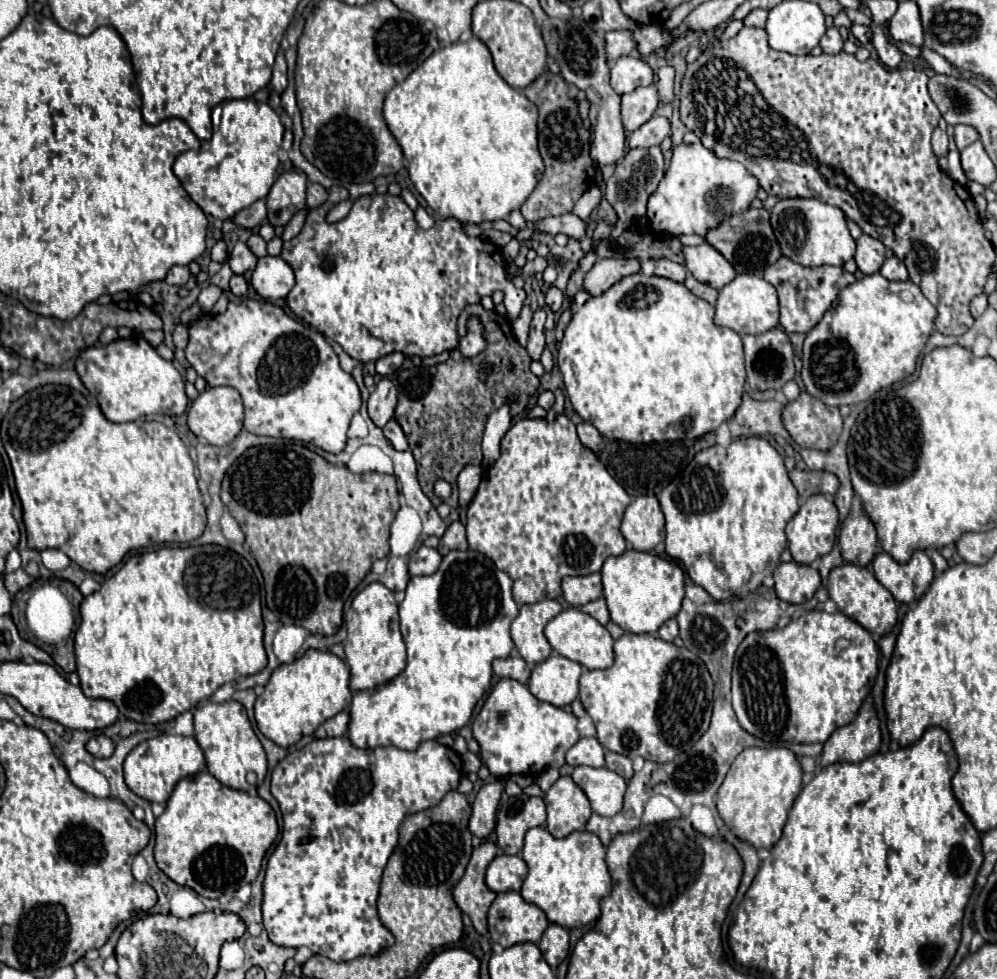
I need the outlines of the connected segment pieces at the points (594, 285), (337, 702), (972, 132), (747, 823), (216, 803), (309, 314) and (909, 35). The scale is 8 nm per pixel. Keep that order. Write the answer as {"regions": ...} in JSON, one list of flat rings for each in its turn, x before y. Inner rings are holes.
{"regions":[[[626,258,596,260,592,270,586,272,586,276,584,276,582,290,586,290,590,296,600,296,602,292,606,292,610,286,614,286,622,278,626,278,630,274,638,274,640,270,638,260,626,260]],[[308,650,302,658,278,666,264,692,256,698,254,716,260,732,282,748,294,746,302,736,314,734,314,730,346,710,352,700,350,670,348,666,328,650]],[[958,124,958,126,956,126,954,140,956,140,956,146,958,146,958,150,966,148,968,144,976,142,978,138,980,138,980,134,976,132,976,128,972,128,972,126,966,126,966,124]],[[752,746,738,754,732,768,722,782,716,806,722,820,732,828,738,838,744,838,754,848,772,848,786,824,788,812,802,788,802,766,800,758,786,746,760,748]],[[198,772,194,776,182,778,176,784,170,800,166,802,164,814,156,818,154,828,154,858,158,868,176,884,188,886,196,894,206,898,218,898,226,890,238,890,240,886,254,882,254,878,260,872,260,864,266,850,278,836,276,814,268,802,264,802,260,796,250,796,248,792,220,784,210,772]],[[330,190,330,198,322,206,310,208,302,232,290,242,284,242,280,256,294,270,296,276,296,284,286,296,288,308,300,320,318,328,318,332,322,332,328,340,336,340,342,350,354,360,376,362,390,352,424,358,440,354,444,350,454,350,460,344,460,336,456,330,460,312,468,304,480,302,480,298,496,290,504,292,505,308,510,320,518,318,526,292,512,284,506,272,506,260,502,258,502,250,490,242,464,234,464,228,458,220,438,220,430,230,424,230,418,226,414,212,400,196,370,194,354,200,352,210,344,220,328,224,324,220,326,212,336,202,338,200],[444,304,452,306,450,322,442,320]],[[902,2,896,10,896,14,890,20,888,34,896,42,908,42,914,46,922,46,924,34,920,24,920,12,914,2]]]}

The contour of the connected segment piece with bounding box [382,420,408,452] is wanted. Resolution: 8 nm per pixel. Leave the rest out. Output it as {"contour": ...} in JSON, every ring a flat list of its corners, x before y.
{"contour":[[390,420,382,430,384,430,384,436,388,438,388,442,390,442,396,450,400,450,400,452,408,450,406,436,404,436,404,432,402,432,402,428,398,426,398,422,396,422,396,420]]}

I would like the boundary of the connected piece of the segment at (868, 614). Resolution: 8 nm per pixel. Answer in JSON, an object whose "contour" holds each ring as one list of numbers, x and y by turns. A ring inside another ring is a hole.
{"contour":[[842,564,830,570,828,578,828,594,836,602,838,610,856,620,860,626,864,626,868,632,884,636,894,630,898,622,898,606,894,596,876,580,876,576,858,564]]}

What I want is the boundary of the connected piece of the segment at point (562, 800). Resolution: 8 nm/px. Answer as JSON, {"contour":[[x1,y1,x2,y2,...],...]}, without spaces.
{"contour":[[560,776,554,782,554,786,546,792,544,802,546,802,546,810,548,810,546,828,548,828,548,832,552,832,552,836,568,836,568,832,576,832,576,830,584,828,592,814,586,794,572,782,570,776]]}

